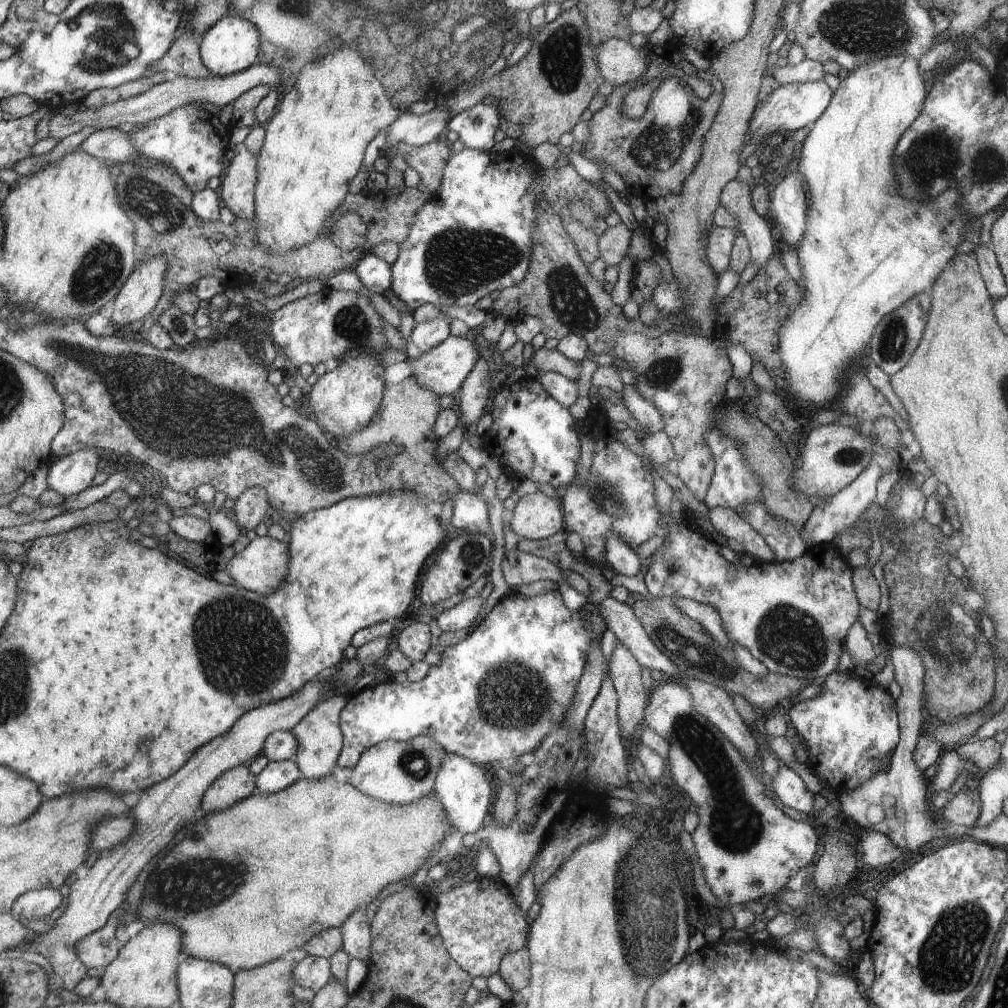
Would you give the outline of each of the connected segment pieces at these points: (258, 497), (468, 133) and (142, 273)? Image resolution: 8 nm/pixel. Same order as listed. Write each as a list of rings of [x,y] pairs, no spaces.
[[[254,486],[247,492],[240,494],[236,498],[234,505],[234,520],[242,530],[255,530],[264,520],[266,512],[268,512],[268,500],[266,500],[267,491],[260,486]]]
[[[483,101],[453,116],[447,129],[458,134],[465,147],[491,151],[495,147],[496,130],[504,126],[499,108],[491,101]]]
[[[152,256],[141,262],[114,299],[112,323],[124,328],[151,314],[166,289],[166,270],[168,260],[164,256]]]

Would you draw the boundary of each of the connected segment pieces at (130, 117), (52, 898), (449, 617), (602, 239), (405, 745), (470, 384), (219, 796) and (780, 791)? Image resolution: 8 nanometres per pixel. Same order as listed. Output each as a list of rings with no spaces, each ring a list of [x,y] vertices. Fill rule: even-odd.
[[[266,64],[253,65],[251,69],[244,70],[238,74],[230,76],[211,76],[206,79],[192,79],[184,76],[171,76],[169,80],[150,88],[148,92],[140,94],[127,100],[118,100],[114,104],[104,104],[100,107],[89,107],[84,111],[77,110],[73,116],[64,116],[56,113],[50,120],[48,127],[48,137],[62,140],[74,133],[82,131],[84,128],[94,128],[96,130],[112,129],[122,124],[146,124],[160,116],[166,116],[184,104],[192,102],[212,103],[217,107],[225,107],[233,100],[236,101],[248,90],[260,85],[270,87],[280,83],[280,70],[274,66]]]
[[[44,886],[44,888],[28,890],[28,893],[15,902],[10,914],[16,919],[47,918],[62,905],[62,902],[64,902],[64,896],[58,889]]]
[[[480,597],[463,598],[454,608],[444,610],[442,614],[436,614],[435,619],[442,631],[458,632],[469,628],[480,614],[482,605],[486,599]]]
[[[620,222],[617,226],[609,227],[599,237],[599,254],[606,266],[616,266],[622,261],[631,246],[632,235],[633,232]]]
[[[419,735],[399,742],[383,741],[363,754],[358,765],[352,768],[348,783],[371,798],[400,806],[411,805],[435,794],[435,780],[447,760],[446,748],[430,736]]]
[[[482,356],[478,358],[476,366],[464,380],[460,388],[462,396],[460,396],[458,410],[460,425],[464,430],[477,422],[487,411],[490,390],[492,390],[492,386],[490,386],[492,376],[490,366]]]
[[[239,765],[228,770],[204,794],[200,813],[228,809],[236,805],[236,802],[244,801],[244,798],[256,792],[257,780],[258,776],[248,765]]]
[[[779,765],[776,776],[771,780],[770,789],[778,797],[777,802],[811,816],[814,811],[814,794],[806,788],[802,778],[788,766]]]

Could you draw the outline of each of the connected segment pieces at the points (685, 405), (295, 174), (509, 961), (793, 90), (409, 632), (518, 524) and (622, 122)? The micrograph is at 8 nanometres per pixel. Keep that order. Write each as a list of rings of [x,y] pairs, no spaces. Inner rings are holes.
[[[621,331],[612,344],[612,355],[624,360],[634,372],[635,383],[632,384],[644,400],[650,400],[656,410],[660,410],[664,418],[666,436],[670,438],[676,455],[680,458],[677,470],[679,478],[688,486],[688,490],[700,500],[711,489],[711,479],[715,474],[715,461],[710,448],[704,444],[704,432],[714,428],[714,408],[724,402],[726,396],[726,382],[732,378],[732,366],[726,352],[726,345],[722,339],[684,335],[678,332],[662,334],[656,338],[648,338],[636,332]]]
[[[350,48],[332,50],[300,70],[294,86],[282,94],[275,117],[262,126],[266,135],[258,152],[255,217],[258,222],[256,240],[266,252],[295,252],[325,232],[348,194],[348,182],[362,166],[364,150],[370,140],[406,111],[396,108],[386,92],[372,76],[370,66],[362,60],[362,56]]]
[[[525,947],[516,950],[516,953],[509,953],[499,967],[499,974],[513,991],[521,991],[529,985],[531,978],[530,954]]]
[[[806,81],[802,83],[790,83],[780,85],[766,96],[764,102],[757,102],[757,110],[754,110],[752,119],[749,121],[750,140],[740,154],[740,167],[746,165],[758,144],[769,136],[778,132],[797,132],[798,129],[816,122],[830,104],[833,92],[824,81]]]
[[[427,618],[409,622],[406,629],[395,635],[399,650],[412,663],[423,662],[432,646],[432,634]]]
[[[541,491],[532,492],[520,497],[516,508],[510,514],[510,527],[521,539],[548,539],[556,534],[556,532],[561,532],[562,526],[564,526],[566,521],[562,518],[562,512],[563,508],[560,508],[560,504],[556,500],[552,500],[552,497],[549,497],[548,494],[543,494]]]
[[[677,41],[665,46],[645,45],[641,49],[648,60],[646,72],[638,80],[628,82],[626,87],[616,88],[611,95],[605,96],[604,108],[587,119],[591,128],[591,140],[582,145],[580,153],[591,161],[602,160],[612,166],[613,171],[626,182],[631,195],[650,202],[659,197],[680,194],[684,180],[692,174],[701,158],[704,136],[721,108],[722,85],[711,70],[698,70],[682,58],[681,47]],[[670,66],[710,83],[710,97],[706,100],[700,99],[690,86],[672,77],[664,80],[658,89],[654,90],[642,118],[634,121],[620,117],[620,102],[627,94],[626,88],[652,82]]]

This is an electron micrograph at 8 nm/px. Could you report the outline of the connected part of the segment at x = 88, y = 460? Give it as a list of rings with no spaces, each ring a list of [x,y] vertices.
[[[82,448],[60,458],[49,470],[48,489],[66,497],[85,491],[92,486],[101,454],[96,448]]]

